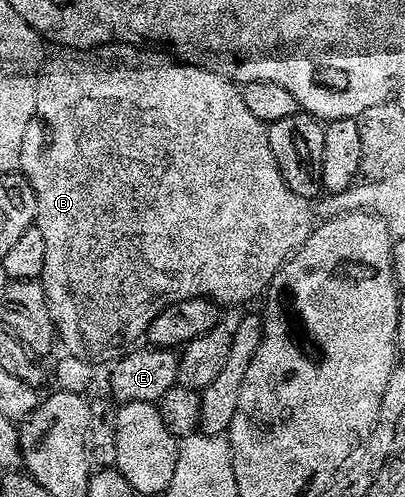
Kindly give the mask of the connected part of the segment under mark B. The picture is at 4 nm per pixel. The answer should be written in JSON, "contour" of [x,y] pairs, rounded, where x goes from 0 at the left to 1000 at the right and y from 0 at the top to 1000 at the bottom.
{"contour":[[[262,87],[254,95],[160,99],[141,109],[151,111],[136,113],[123,127],[119,121],[104,133],[101,149],[91,155],[91,233],[81,237],[77,252],[67,252],[67,276],[57,276],[57,308],[52,310],[47,344],[49,350],[62,354],[62,362],[77,372],[77,380],[86,380],[86,396],[91,398],[91,445],[86,453],[106,469],[106,477],[116,485],[116,533],[106,541],[99,567],[111,573],[111,588],[131,622],[131,644],[141,654],[141,672],[156,698],[160,690],[160,706],[173,716],[202,720],[205,726],[232,734],[247,734],[247,730],[269,734],[311,712],[336,692],[328,688],[346,674],[351,680],[365,668],[373,646],[383,646],[383,638],[393,638],[393,630],[402,630],[402,622],[412,622],[442,606],[523,602],[528,610],[563,620],[560,616],[585,618],[593,610],[615,610],[622,602],[640,600],[642,594],[647,600],[664,579],[672,577],[674,559],[694,547],[696,533],[773,475],[778,463],[773,433],[778,441],[778,425],[775,419],[773,425],[763,419],[770,416],[765,402],[738,396],[728,388],[719,388],[719,380],[709,380],[709,364],[699,364],[699,348],[689,348],[689,332],[679,324],[679,308],[669,308],[662,254],[649,243],[640,243],[640,235],[625,233],[620,219],[610,219],[610,203],[600,203],[595,193],[598,177],[578,167],[573,159],[551,155],[541,147],[514,143],[499,135],[477,135],[467,127],[440,123],[425,109],[400,107],[388,99],[360,99],[356,93],[326,87]]]}

